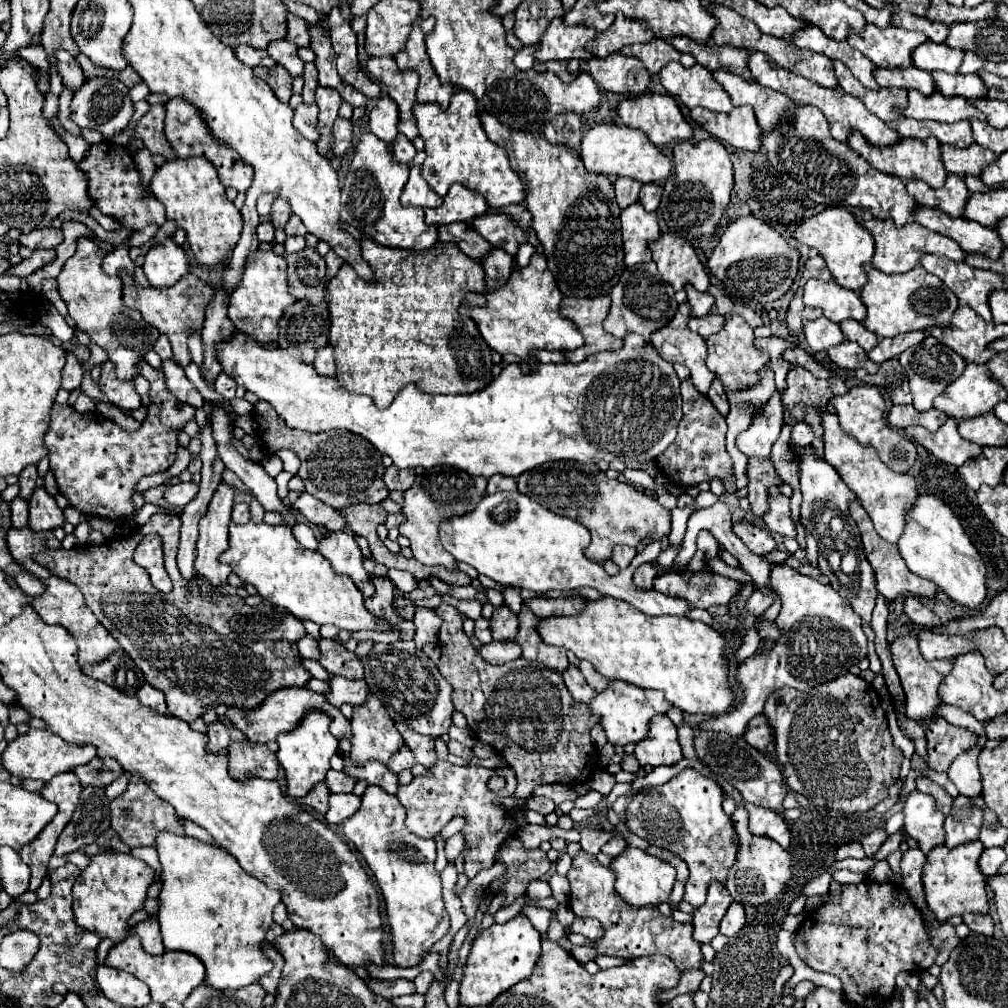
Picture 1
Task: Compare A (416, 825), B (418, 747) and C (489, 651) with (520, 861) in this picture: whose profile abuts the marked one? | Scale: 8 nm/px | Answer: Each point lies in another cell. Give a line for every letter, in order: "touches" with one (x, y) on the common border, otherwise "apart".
A: touches (502, 845)
B: apart
C: apart

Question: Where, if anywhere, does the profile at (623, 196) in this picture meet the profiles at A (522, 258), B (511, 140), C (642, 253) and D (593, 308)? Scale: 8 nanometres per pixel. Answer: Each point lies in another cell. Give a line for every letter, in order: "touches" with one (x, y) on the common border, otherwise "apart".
A: apart
B: touches (614, 197)
C: touches (630, 205)
D: apart

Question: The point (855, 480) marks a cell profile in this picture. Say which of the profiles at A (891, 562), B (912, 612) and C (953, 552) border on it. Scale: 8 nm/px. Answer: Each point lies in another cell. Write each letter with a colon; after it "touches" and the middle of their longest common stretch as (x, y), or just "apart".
A: touches (872, 523)
B: apart
C: touches (905, 518)

